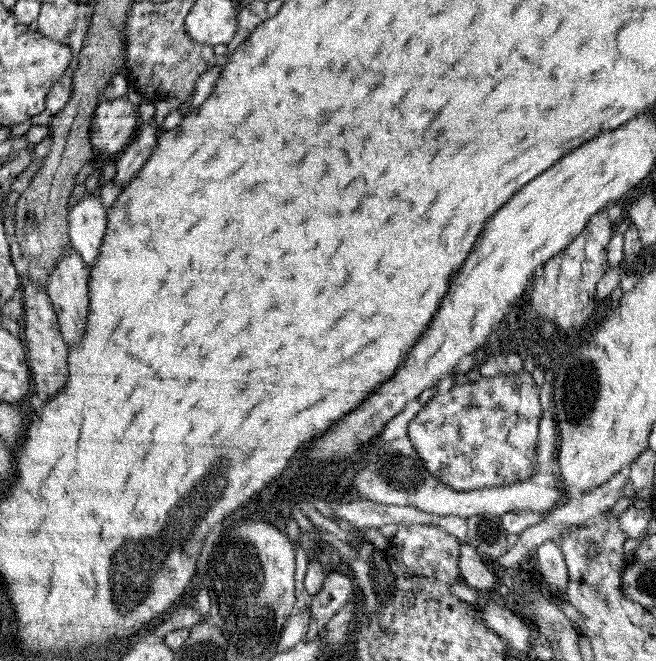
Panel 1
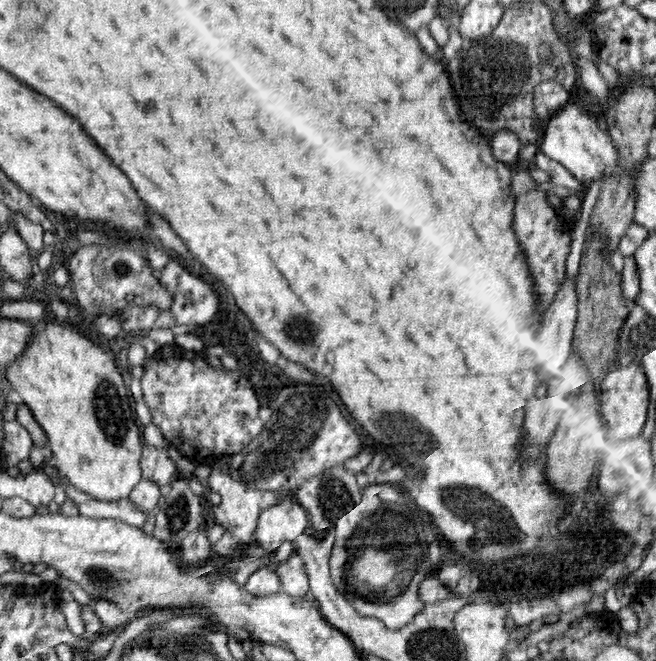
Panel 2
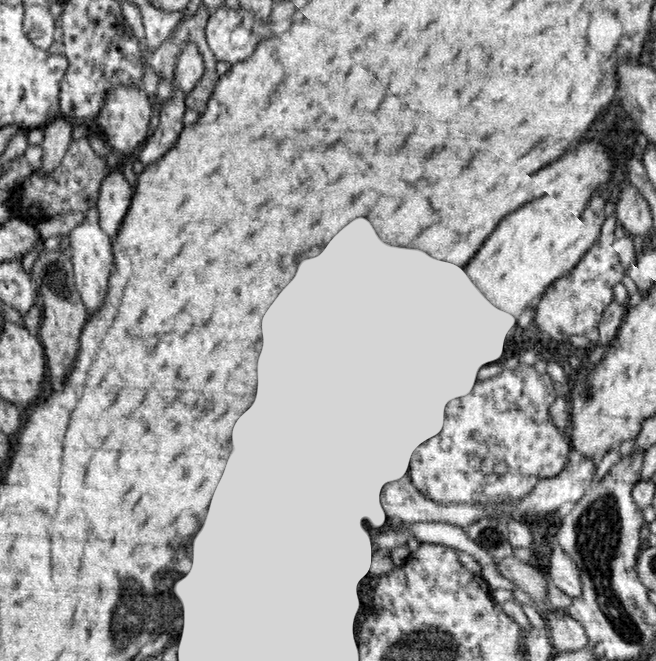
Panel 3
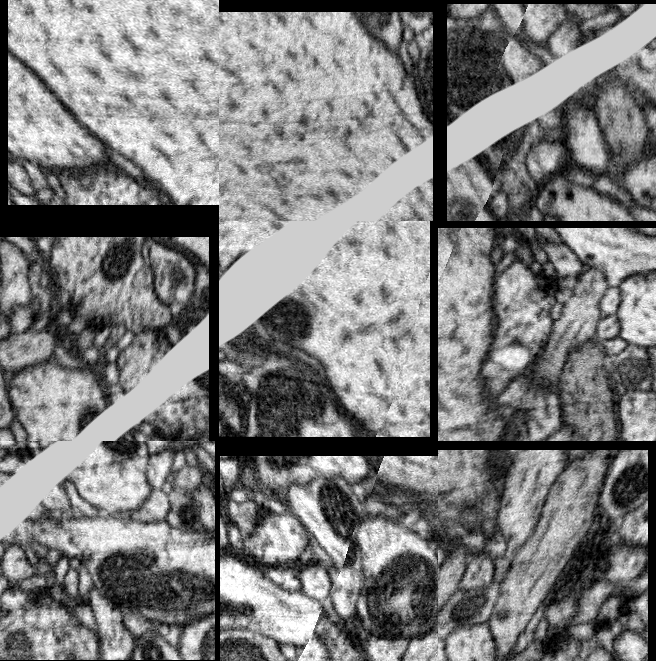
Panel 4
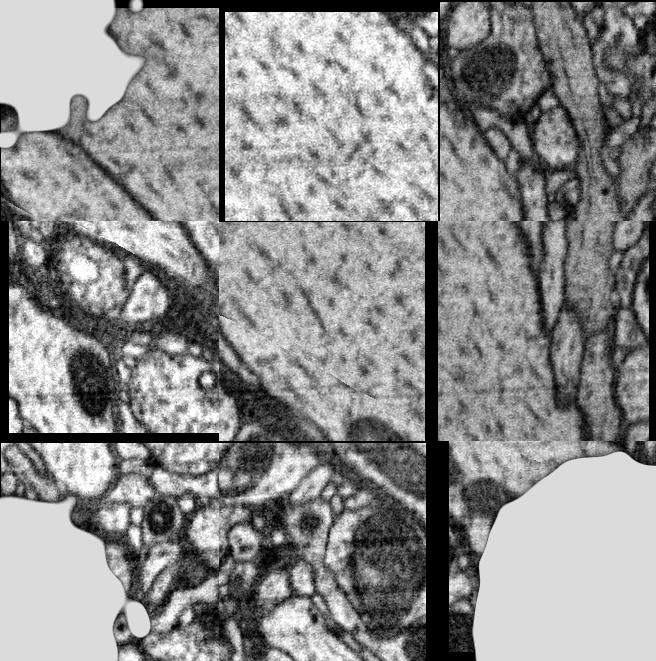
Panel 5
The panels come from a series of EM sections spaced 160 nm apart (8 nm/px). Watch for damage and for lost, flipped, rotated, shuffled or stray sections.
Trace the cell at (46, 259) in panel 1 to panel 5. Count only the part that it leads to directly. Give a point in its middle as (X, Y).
(562, 40)

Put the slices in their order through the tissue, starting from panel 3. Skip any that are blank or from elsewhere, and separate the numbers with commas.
3, 1, 5, 2, 4

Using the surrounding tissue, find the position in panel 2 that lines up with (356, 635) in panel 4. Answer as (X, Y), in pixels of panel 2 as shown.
(329, 597)

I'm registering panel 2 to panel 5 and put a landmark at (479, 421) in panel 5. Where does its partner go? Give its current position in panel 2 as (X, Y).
(481, 403)

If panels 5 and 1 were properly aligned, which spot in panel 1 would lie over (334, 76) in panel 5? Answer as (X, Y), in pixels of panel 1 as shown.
(342, 54)

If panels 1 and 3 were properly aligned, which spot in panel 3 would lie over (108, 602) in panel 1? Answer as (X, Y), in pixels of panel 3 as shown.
(106, 606)

